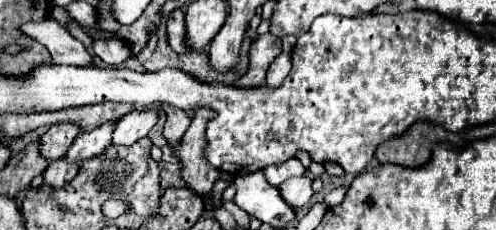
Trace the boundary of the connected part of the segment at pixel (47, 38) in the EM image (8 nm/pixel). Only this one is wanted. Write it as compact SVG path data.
M46 20L42 24L30 22L24 24L22 30L50 50L54 64L94 66L94 56L86 50L86 46L80 40L72 38L70 32L56 20Z

